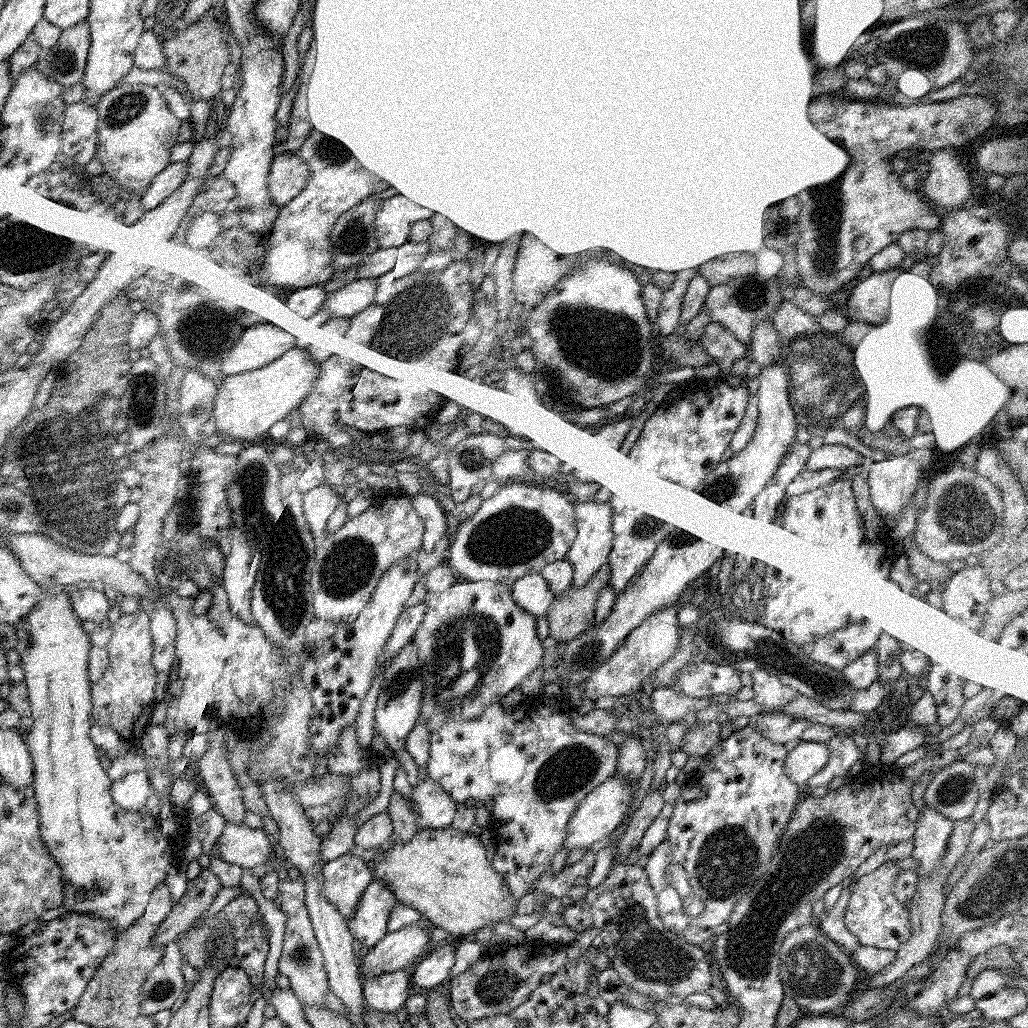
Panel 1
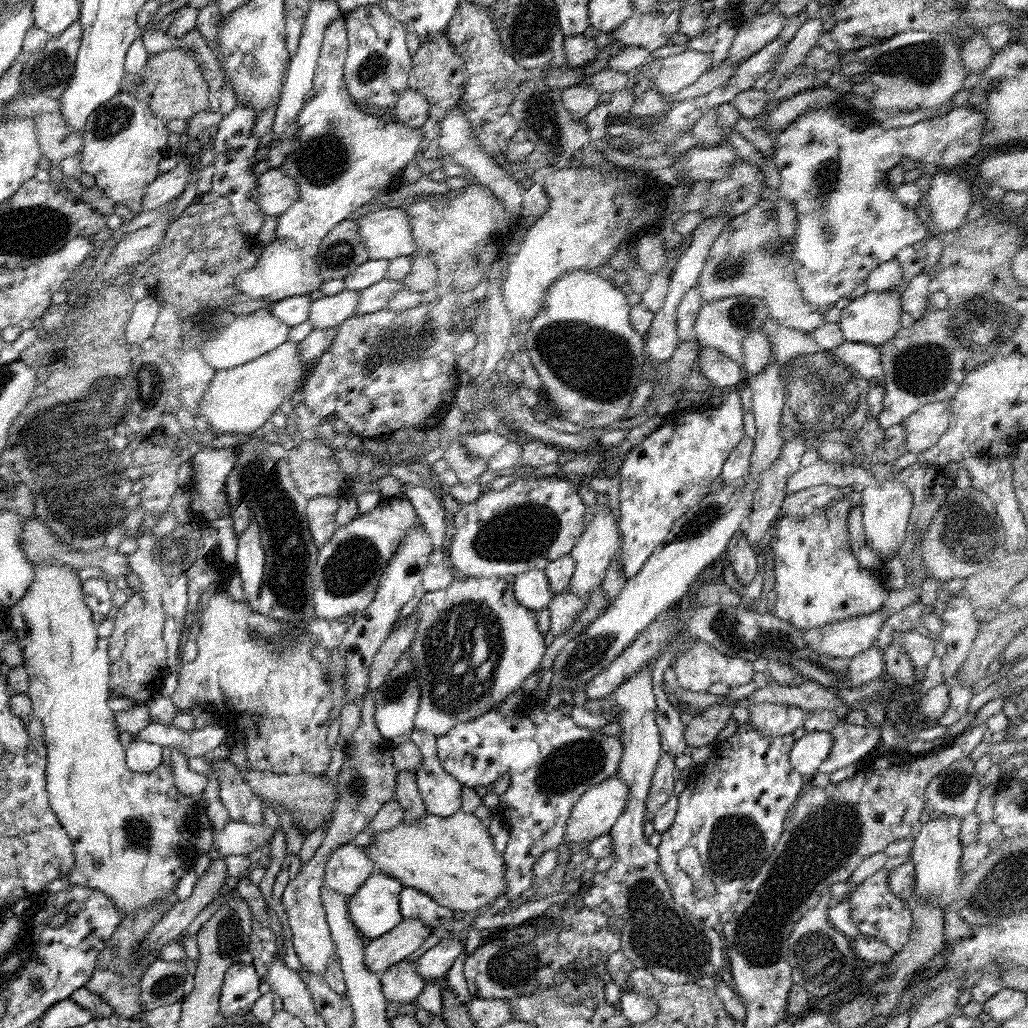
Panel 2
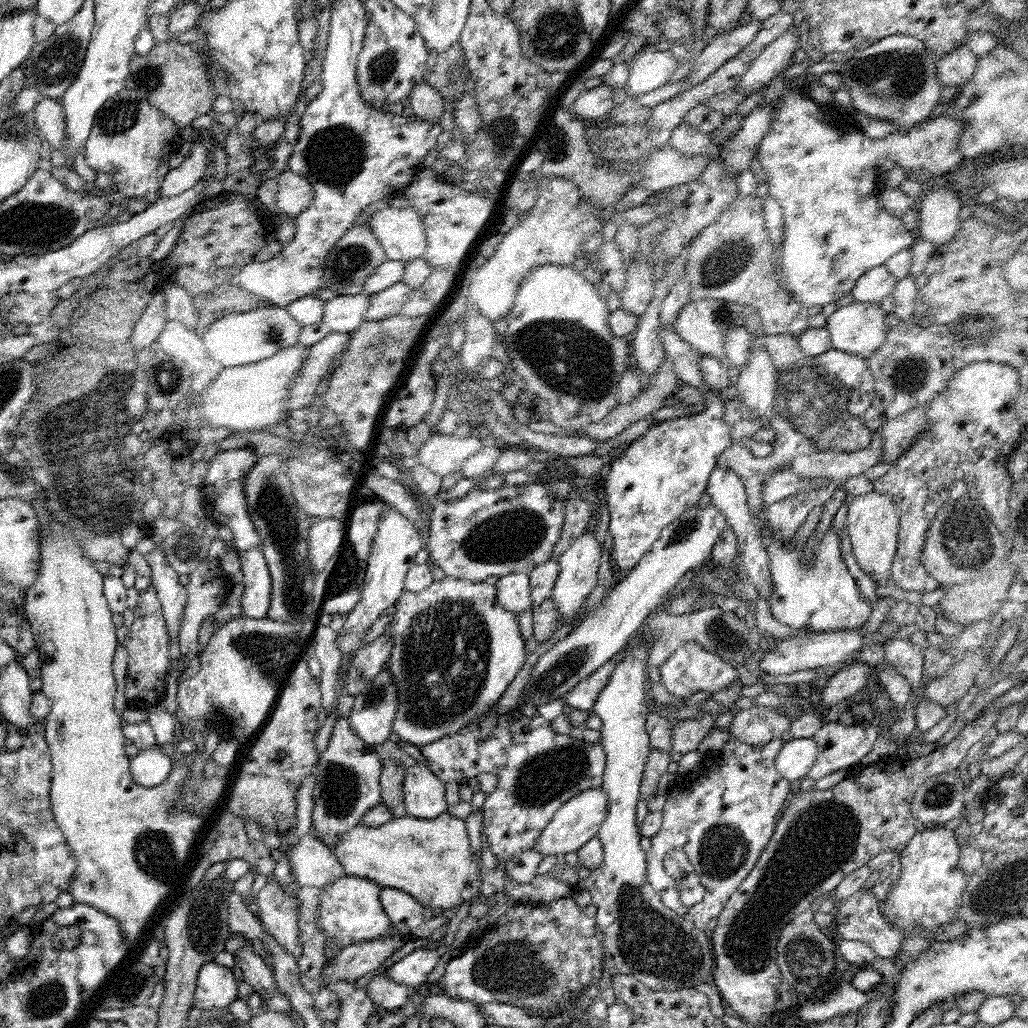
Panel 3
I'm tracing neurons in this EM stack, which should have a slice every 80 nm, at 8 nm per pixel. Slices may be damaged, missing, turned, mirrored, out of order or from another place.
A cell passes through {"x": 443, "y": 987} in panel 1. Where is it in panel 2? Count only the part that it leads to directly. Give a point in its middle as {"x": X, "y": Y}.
{"x": 455, "y": 1011}

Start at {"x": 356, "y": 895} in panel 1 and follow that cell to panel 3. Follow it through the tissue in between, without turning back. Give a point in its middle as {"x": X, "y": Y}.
{"x": 316, "y": 865}

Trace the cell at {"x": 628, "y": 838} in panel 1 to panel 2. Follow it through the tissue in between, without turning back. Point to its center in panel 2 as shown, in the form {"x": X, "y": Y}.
{"x": 661, "y": 789}

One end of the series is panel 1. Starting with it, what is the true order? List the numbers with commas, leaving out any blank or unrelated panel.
1, 2, 3

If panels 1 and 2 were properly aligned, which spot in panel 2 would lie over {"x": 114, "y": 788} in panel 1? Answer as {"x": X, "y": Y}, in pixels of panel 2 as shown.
{"x": 130, "y": 758}

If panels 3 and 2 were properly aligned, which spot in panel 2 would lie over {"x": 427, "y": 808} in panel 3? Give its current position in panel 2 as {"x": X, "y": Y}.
{"x": 443, "y": 805}

